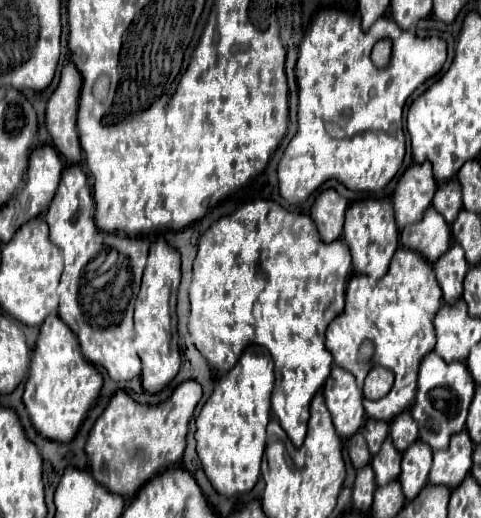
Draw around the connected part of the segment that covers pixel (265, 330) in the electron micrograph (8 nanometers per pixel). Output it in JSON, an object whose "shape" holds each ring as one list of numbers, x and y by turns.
{"shape":[[258,199,258,201,252,201,248,205,242,205,234,215,226,215,222,219,218,219,204,235,202,235,202,241,200,241,200,247,198,247,198,255,194,259,194,275,192,275,192,285,190,285,190,319,188,319,188,331,192,335,192,341,196,345,196,349,202,353,202,357,208,361,208,365,212,369,216,369,218,373,226,373,230,371,236,361,238,361,238,355,248,347,248,345,260,345,264,349,268,349,272,361,274,361,274,389,272,389,272,413,278,417,282,429,288,433,290,441,294,447,300,447,304,437,306,437,306,423,308,423,308,417,310,417,310,401,312,397,322,389,326,377,330,375,330,369,332,369,332,357,330,353,326,351,324,347,324,333,326,333,326,327,330,325,332,319,336,319,342,311,344,311,344,295,346,295,346,283,348,283,348,275,350,275,350,253,346,249,346,245,342,245,342,241,332,241,330,245,322,243,320,237,318,237,318,231,314,229,314,221,308,217,308,215,300,215,300,213,292,213,292,211,286,211,284,207,280,207,278,203,274,201,264,201,264,199]]}

